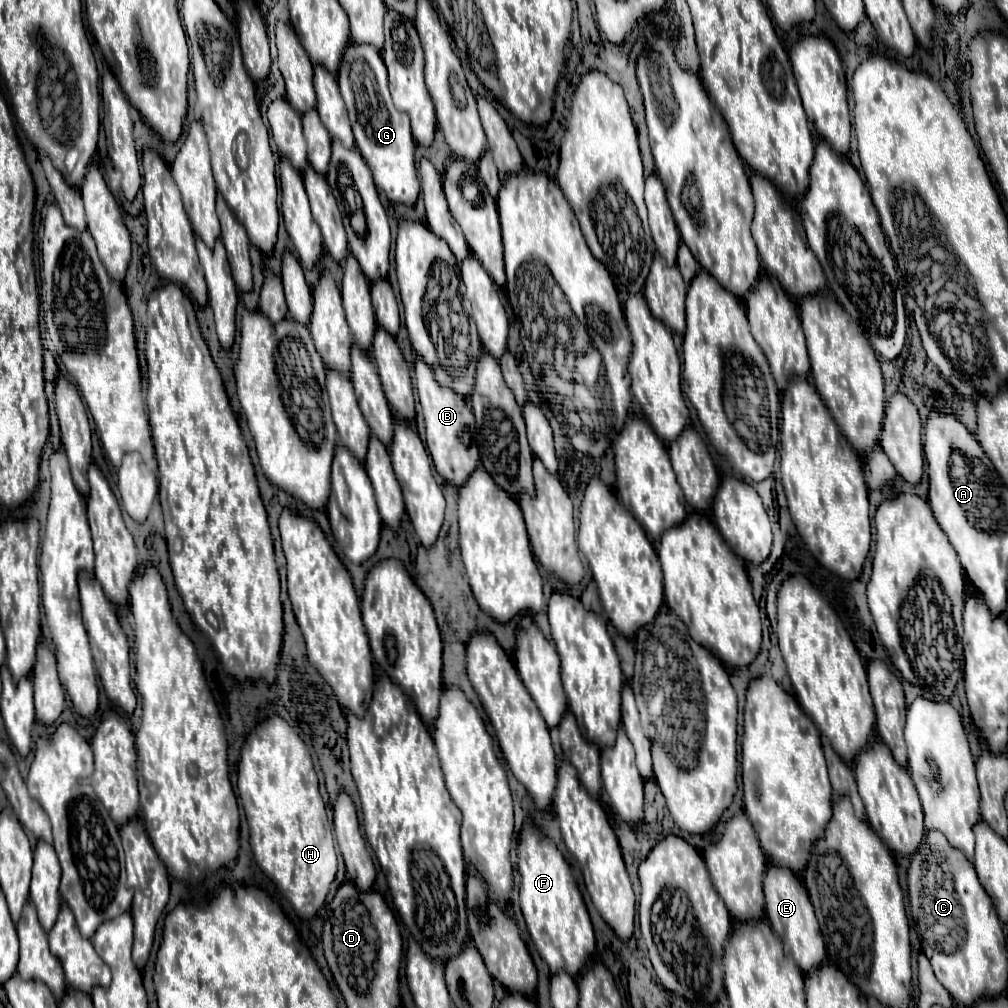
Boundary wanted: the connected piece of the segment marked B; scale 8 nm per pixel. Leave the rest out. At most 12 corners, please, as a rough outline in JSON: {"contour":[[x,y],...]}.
{"contour":[[414,362],[436,472],[462,486],[478,450],[462,440],[472,410],[442,388],[430,366]]}

